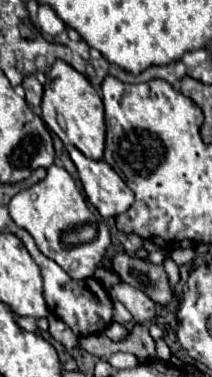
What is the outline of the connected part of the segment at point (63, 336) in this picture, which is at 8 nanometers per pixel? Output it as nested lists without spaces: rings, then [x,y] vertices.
[[[49,315],[49,333],[55,341],[59,341],[65,349],[75,349],[79,345],[79,337],[61,321],[57,319],[55,315]]]

